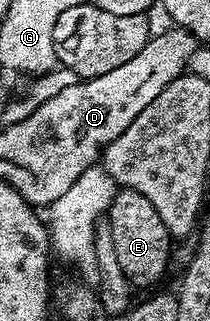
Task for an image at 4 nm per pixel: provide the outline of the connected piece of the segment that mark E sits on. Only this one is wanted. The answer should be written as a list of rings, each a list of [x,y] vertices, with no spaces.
[[[119,188],[108,210],[108,222],[111,225],[113,246],[116,247],[117,262],[131,286],[156,284],[166,273],[172,244],[168,227],[164,227],[164,219],[160,219],[156,207],[152,207],[152,203],[148,203],[140,191]]]

